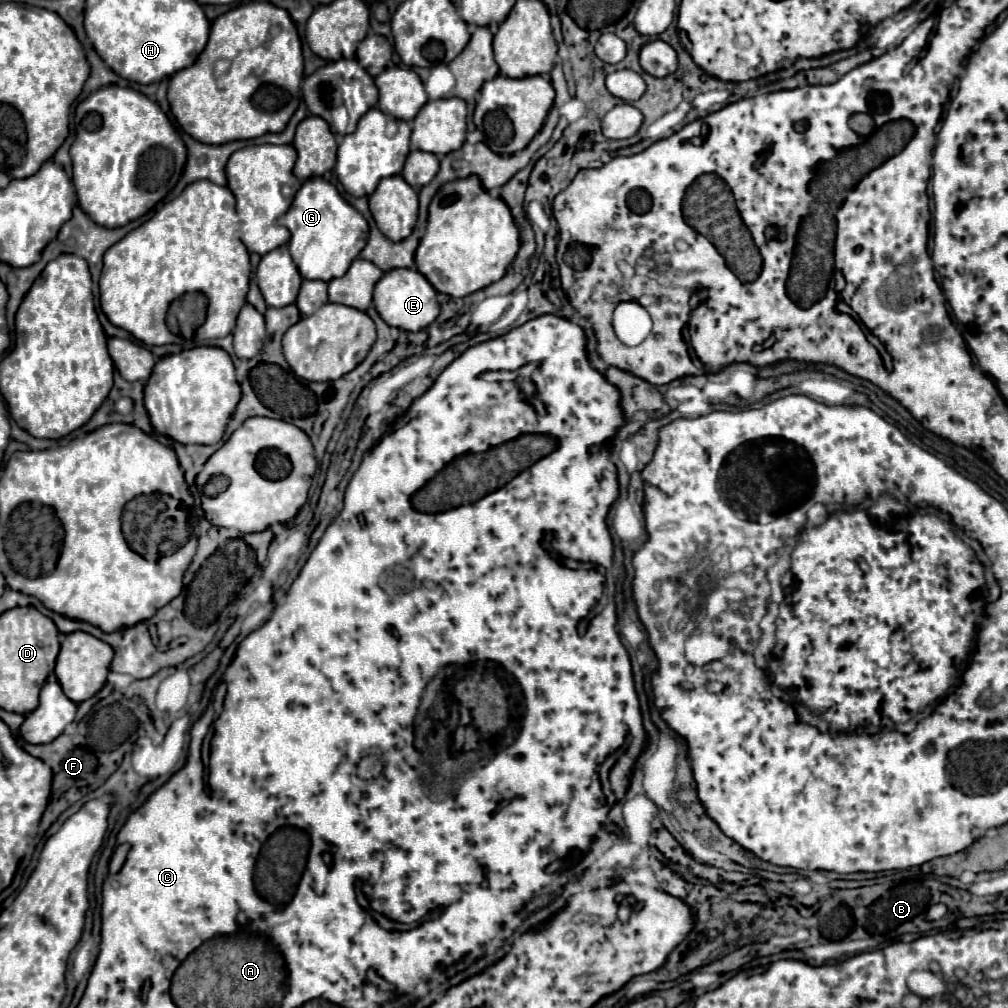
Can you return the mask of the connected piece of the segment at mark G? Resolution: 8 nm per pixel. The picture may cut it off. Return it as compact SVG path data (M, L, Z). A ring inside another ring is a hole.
M309 178L301 186L289 212L283 216L283 224L291 230L289 250L301 276L325 282L347 272L351 262L363 250L369 232L365 218L341 198L333 184L323 178Z

